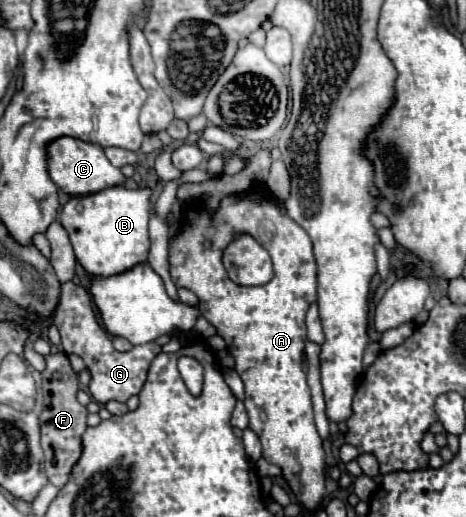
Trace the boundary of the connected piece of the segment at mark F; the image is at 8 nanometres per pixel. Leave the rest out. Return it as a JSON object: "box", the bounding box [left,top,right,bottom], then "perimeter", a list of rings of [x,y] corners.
{"box":[40,352,88,488],"perimeter":[[[64,352],[46,356],[46,370],[42,372],[42,394],[44,410],[40,414],[42,430],[42,448],[44,448],[44,472],[50,484],[62,488],[68,480],[68,474],[76,460],[80,458],[80,436],[86,430],[88,410],[76,400],[78,392],[78,374],[72,370]]]}

